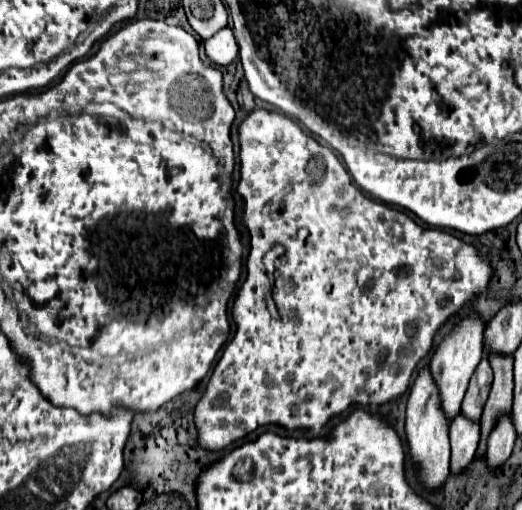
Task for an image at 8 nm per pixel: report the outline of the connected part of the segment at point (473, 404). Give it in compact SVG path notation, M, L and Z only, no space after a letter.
M482 360L470 378L470 386L462 402L462 412L468 412L468 416L482 416L482 408L488 400L490 388L492 388L492 368L486 360Z

